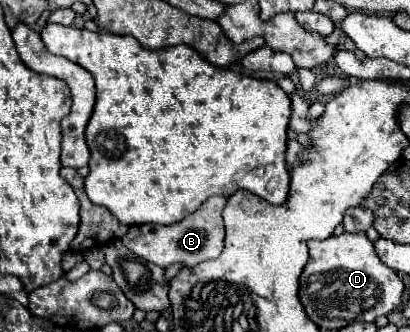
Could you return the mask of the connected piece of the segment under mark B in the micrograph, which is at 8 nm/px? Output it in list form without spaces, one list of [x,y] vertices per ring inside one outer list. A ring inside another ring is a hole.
[[[214,195],[206,199],[190,217],[182,219],[174,225],[132,225],[128,233],[122,237],[122,243],[136,253],[138,257],[166,269],[174,263],[180,263],[184,267],[194,267],[202,261],[216,259],[224,247],[224,223],[222,223],[222,211],[224,211],[226,199],[220,195]]]

